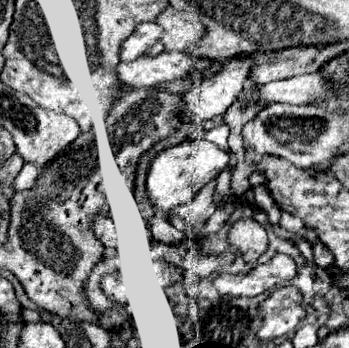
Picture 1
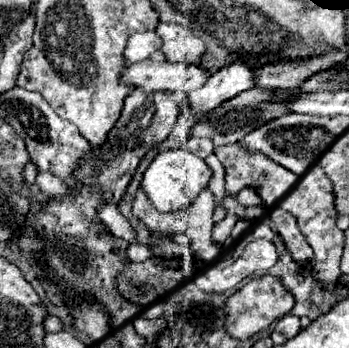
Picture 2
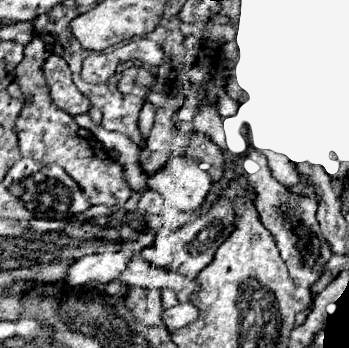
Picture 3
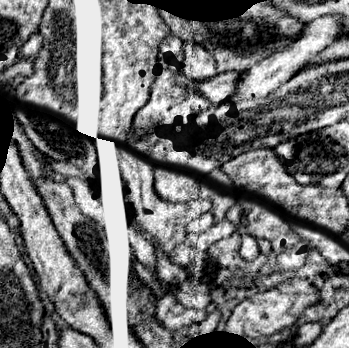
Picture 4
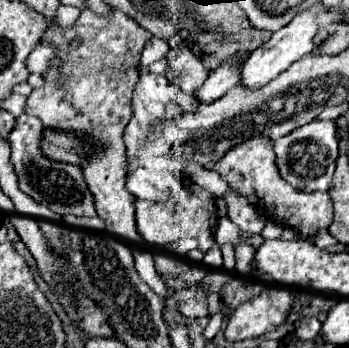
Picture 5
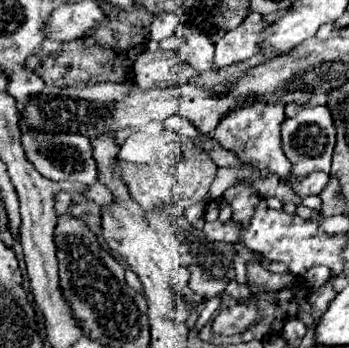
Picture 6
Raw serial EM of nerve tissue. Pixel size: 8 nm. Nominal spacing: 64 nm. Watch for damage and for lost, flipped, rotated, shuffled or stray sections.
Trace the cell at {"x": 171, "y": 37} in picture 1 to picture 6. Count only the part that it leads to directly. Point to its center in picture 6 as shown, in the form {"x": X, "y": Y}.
{"x": 198, "y": 49}

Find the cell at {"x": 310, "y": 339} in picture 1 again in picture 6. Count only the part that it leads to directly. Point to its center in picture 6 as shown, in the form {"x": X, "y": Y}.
{"x": 295, "y": 330}

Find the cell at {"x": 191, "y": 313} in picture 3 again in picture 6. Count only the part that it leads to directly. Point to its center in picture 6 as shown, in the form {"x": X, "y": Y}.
{"x": 165, "y": 26}

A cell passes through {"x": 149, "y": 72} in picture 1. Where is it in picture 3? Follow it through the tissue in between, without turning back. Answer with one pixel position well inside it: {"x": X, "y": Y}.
{"x": 141, "y": 273}

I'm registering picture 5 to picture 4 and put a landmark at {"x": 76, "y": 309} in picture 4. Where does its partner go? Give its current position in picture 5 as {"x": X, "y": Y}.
{"x": 91, "y": 318}

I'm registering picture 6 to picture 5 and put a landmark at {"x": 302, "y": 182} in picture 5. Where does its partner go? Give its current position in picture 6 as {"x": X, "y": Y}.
{"x": 301, "y": 157}

